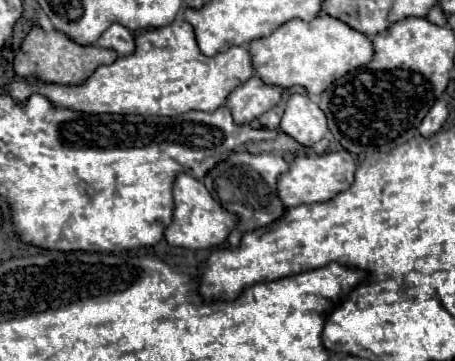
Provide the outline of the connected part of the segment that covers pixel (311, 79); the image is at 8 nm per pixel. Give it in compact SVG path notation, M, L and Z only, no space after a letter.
M317 16L311 22L289 20L273 34L253 40L247 50L255 76L265 84L279 88L301 86L309 96L319 96L333 80L373 58L371 40L361 36L361 32L353 32L353 28L345 28L341 20L333 20L331 16Z

